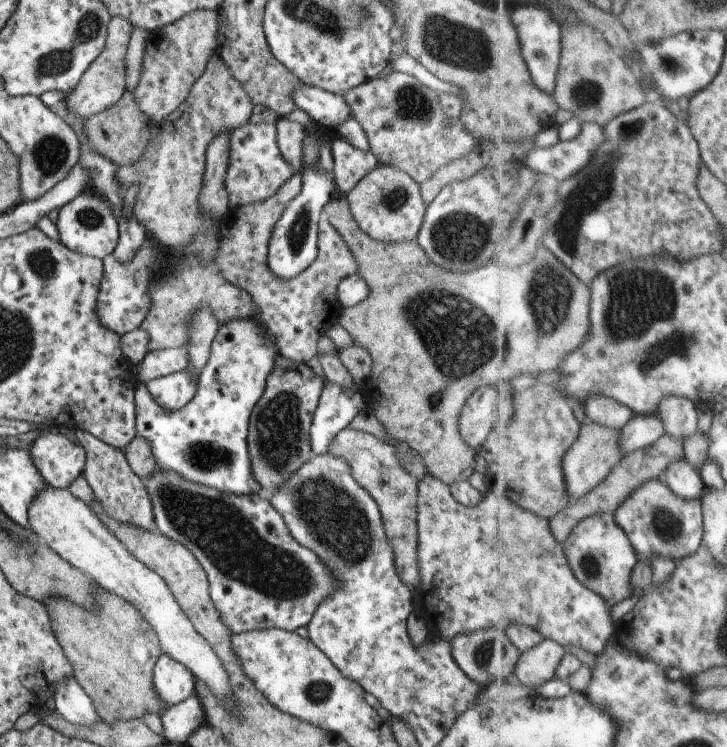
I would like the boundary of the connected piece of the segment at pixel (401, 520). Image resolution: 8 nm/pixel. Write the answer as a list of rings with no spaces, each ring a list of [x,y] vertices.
[[[343,428],[329,442],[333,455],[343,458],[350,467],[356,482],[367,490],[378,504],[384,528],[394,555],[394,566],[398,578],[413,592],[418,587],[421,576],[417,553],[417,498],[419,480],[410,474],[402,464],[394,445],[387,444],[370,433]]]

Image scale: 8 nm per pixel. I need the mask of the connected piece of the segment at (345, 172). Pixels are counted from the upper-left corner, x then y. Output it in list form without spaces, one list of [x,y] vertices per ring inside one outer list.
[[[333,136],[330,150],[333,156],[332,174],[336,192],[344,195],[378,165],[377,157],[372,152],[356,148],[344,137]]]

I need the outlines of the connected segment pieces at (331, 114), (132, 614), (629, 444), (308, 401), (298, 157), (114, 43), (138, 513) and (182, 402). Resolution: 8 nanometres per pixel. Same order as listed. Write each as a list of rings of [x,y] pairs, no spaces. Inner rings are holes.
[[[310,85],[292,93],[297,108],[305,110],[322,128],[334,132],[345,120],[351,118],[351,106],[342,95],[332,94]]]
[[[101,585],[97,588],[96,611],[89,611],[75,602],[64,597],[50,597],[44,604],[49,617],[53,633],[71,664],[73,677],[80,683],[86,694],[93,702],[100,720],[113,723],[142,719],[147,712],[155,712],[161,717],[166,707],[158,698],[153,685],[154,667],[160,655],[163,654],[161,644],[152,625],[140,614],[140,611],[125,598]]]
[[[661,413],[635,415],[623,430],[625,456],[658,442],[666,433],[667,426]]]
[[[284,356],[277,359],[249,420],[247,447],[251,471],[262,493],[269,495],[280,490],[285,481],[313,458],[310,429],[325,383],[326,380],[316,375],[305,362],[296,362]]]
[[[280,116],[276,126],[280,152],[292,167],[293,172],[300,173],[305,166],[303,161],[304,127],[300,123],[289,121],[288,116]]]
[[[113,16],[107,28],[107,39],[104,50],[100,56],[89,64],[84,74],[77,82],[76,88],[69,94],[68,106],[77,117],[82,120],[90,118],[92,115],[101,113],[122,98],[125,90],[125,80],[127,68],[125,63],[126,51],[131,39],[133,24],[127,18]]]
[[[77,429],[76,435],[87,454],[83,475],[93,490],[94,499],[98,499],[103,504],[104,510],[112,518],[147,531],[157,531],[152,503],[144,480],[130,468],[124,452],[86,431]]]
[[[129,365],[136,378],[138,378],[138,383],[145,384],[145,387],[163,411],[167,413],[179,411],[194,398],[198,383],[194,383],[191,380],[192,375],[189,374],[187,368],[165,377],[142,381],[137,374],[137,366]]]

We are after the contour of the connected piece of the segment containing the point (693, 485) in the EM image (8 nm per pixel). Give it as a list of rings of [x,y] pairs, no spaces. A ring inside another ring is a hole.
[[[687,458],[670,463],[664,474],[664,480],[680,496],[687,499],[703,500],[708,491],[702,474]]]

